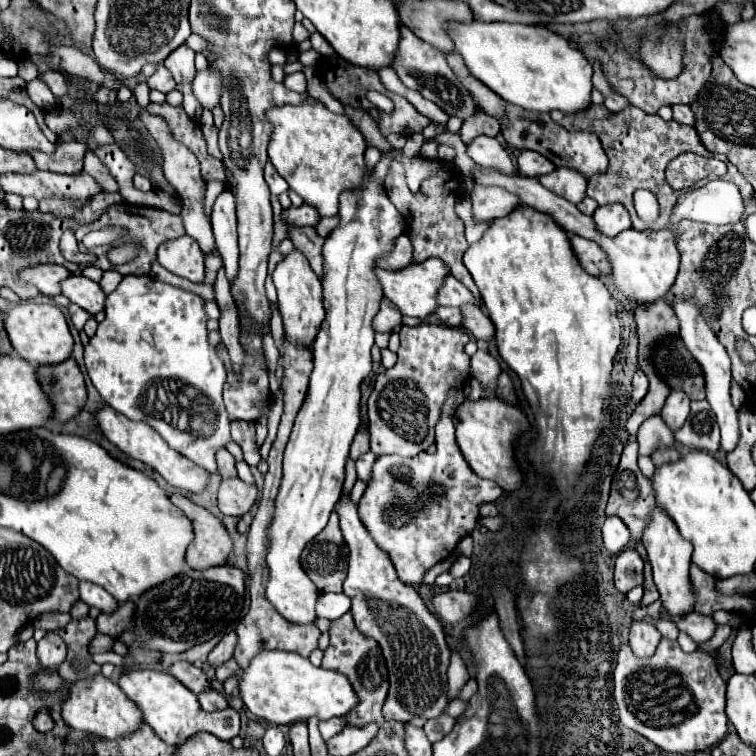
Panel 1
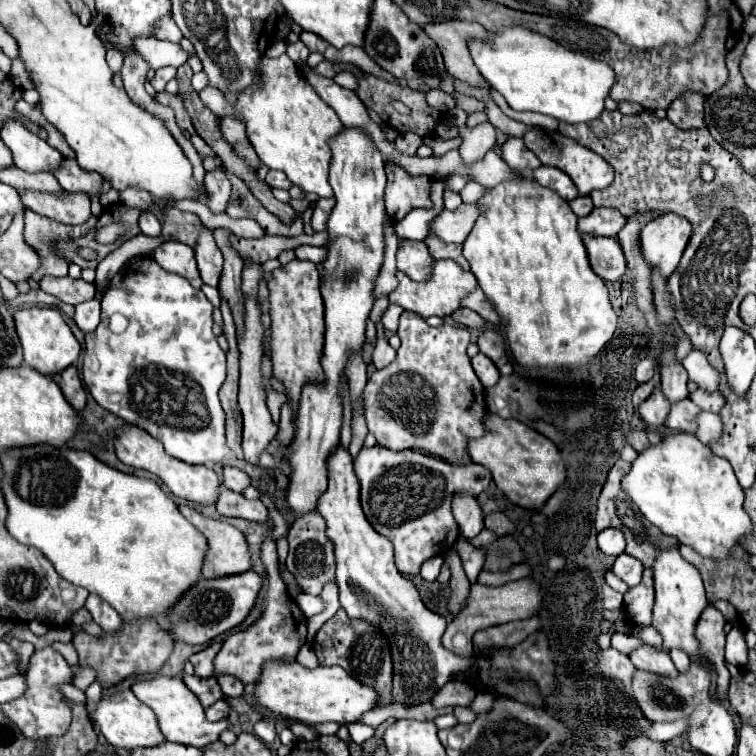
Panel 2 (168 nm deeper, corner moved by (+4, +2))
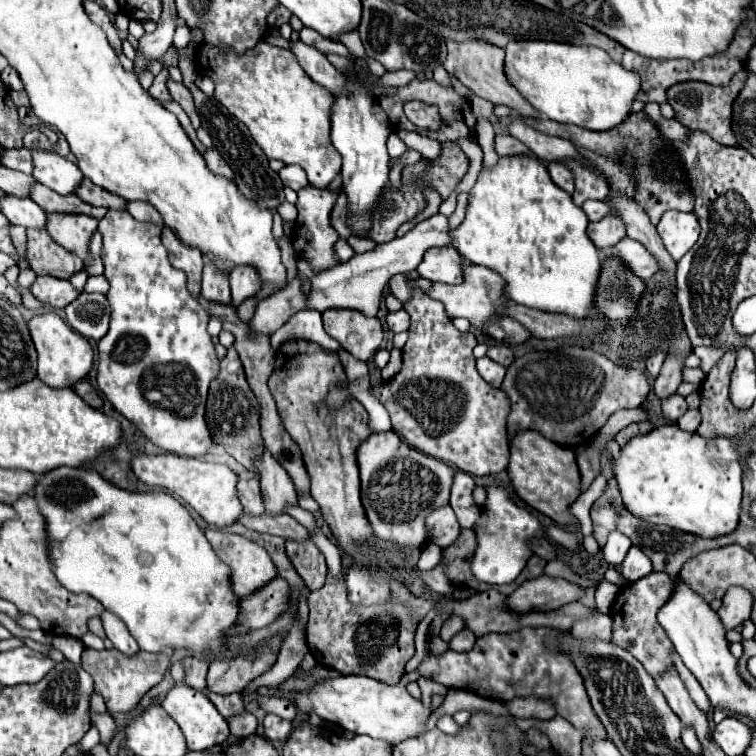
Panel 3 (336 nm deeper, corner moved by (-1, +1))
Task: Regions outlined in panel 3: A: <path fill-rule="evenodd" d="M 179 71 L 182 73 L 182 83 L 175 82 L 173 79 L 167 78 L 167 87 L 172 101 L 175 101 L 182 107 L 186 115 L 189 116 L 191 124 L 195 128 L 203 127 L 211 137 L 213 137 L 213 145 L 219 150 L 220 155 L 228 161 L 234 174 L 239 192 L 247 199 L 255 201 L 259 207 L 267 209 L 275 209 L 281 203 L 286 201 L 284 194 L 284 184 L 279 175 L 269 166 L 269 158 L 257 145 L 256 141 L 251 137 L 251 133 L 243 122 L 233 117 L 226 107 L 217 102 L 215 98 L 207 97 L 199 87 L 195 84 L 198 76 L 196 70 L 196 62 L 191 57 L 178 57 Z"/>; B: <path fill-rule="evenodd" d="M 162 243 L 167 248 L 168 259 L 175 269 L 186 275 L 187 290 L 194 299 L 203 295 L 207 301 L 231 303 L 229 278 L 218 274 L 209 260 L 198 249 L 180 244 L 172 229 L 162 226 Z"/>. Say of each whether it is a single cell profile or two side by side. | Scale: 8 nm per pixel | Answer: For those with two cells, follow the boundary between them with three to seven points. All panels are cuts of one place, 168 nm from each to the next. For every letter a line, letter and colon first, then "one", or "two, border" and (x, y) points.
A: two, border (182, 81), (190, 91), (196, 113), (199, 117), (200, 126)
B: two, border (205, 260), (201, 272), (200, 293)

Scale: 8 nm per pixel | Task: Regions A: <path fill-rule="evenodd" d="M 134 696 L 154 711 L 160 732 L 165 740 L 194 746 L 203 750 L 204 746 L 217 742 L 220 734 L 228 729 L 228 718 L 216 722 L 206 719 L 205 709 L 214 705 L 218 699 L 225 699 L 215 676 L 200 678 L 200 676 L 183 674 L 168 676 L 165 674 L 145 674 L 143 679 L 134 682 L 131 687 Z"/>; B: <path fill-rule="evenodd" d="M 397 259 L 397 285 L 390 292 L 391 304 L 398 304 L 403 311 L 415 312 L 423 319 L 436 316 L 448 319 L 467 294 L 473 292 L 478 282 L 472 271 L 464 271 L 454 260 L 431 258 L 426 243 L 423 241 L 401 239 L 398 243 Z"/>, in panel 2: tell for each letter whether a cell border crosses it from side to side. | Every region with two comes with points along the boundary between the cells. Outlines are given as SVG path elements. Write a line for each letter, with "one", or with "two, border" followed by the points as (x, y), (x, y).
A: two, border (180, 676), (181, 681), (195, 695), (204, 709)
B: two, border (435, 261), (431, 265), (429, 276), (421, 281), (414, 280), (401, 270), (397, 271)

